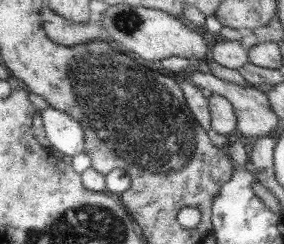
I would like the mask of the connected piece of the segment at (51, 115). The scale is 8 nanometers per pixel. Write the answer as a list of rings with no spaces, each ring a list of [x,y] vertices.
[[[54,108],[41,111],[46,137],[57,154],[76,156],[85,150],[84,130],[78,121]]]

